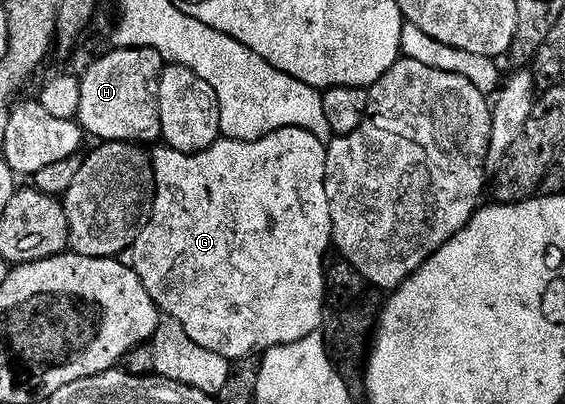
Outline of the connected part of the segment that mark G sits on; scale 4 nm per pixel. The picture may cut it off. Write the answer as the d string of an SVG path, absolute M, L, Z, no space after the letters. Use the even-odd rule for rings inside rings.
M285 127L265 135L262 139L217 139L213 145L203 151L189 155L165 145L153 148L154 160L154 208L150 214L150 226L144 228L140 237L136 237L132 248L132 266L140 277L144 289L148 289L148 297L158 307L163 316L180 321L184 331L192 341L220 353L225 359L235 359L257 356L272 347L286 345L298 341L319 330L324 323L322 310L328 304L326 294L326 250L332 247L332 213L328 205L326 192L326 148L323 140L317 139L312 133L295 127Z

